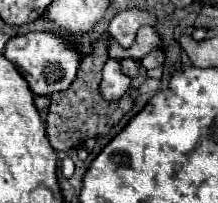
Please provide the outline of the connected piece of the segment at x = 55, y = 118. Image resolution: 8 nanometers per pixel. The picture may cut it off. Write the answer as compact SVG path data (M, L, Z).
M95 42L91 54L81 60L77 78L73 80L69 90L51 96L51 106L49 106L49 114L47 114L47 138L55 150L67 152L67 150L83 144L85 140L93 138L95 134L107 134L123 118L123 114L127 114L131 110L133 100L129 94L125 94L117 102L105 102L99 96L97 86L101 80L101 68L103 68L105 60L107 60L105 42Z

